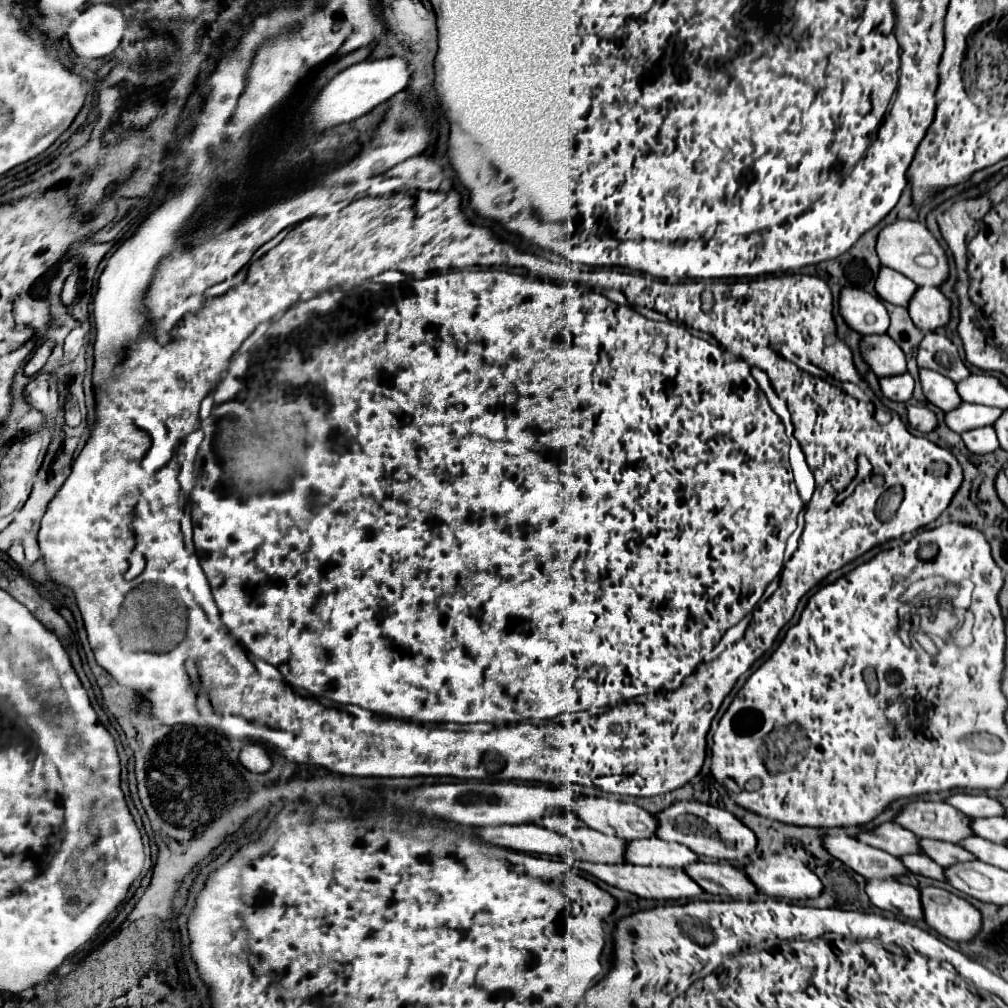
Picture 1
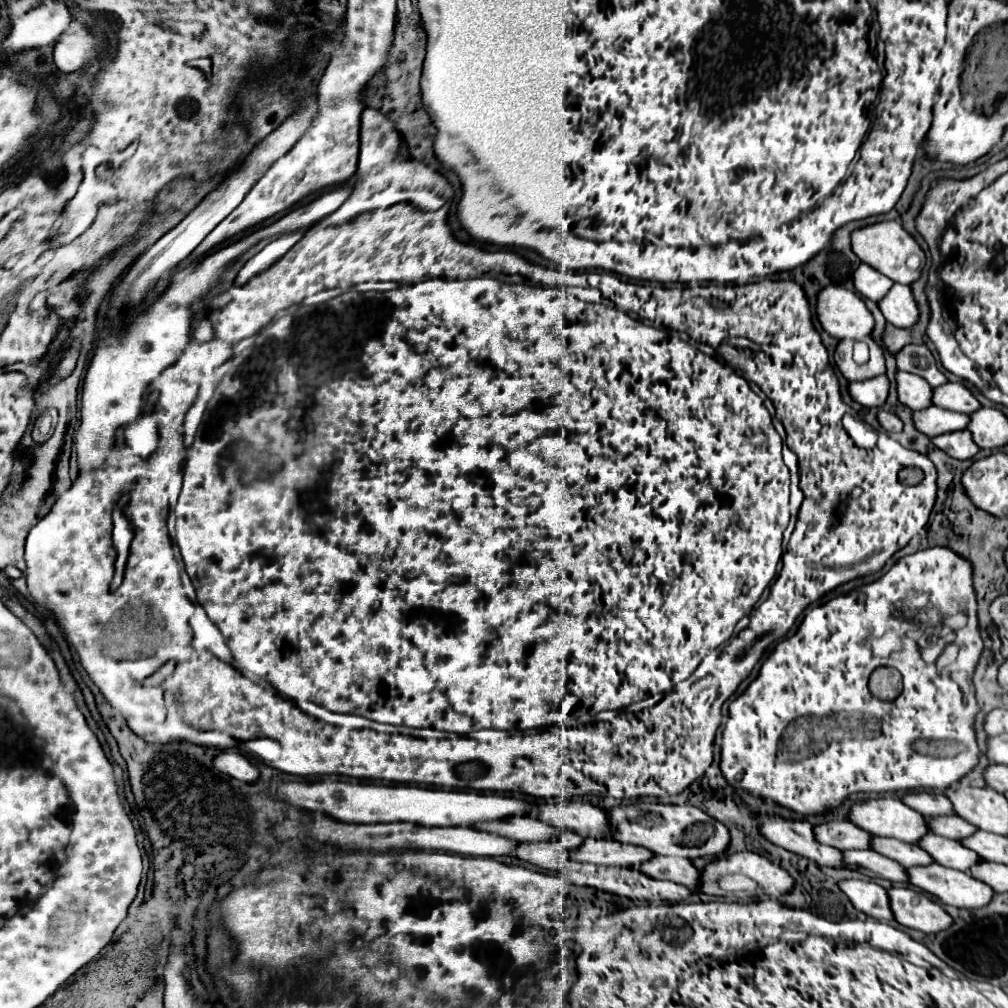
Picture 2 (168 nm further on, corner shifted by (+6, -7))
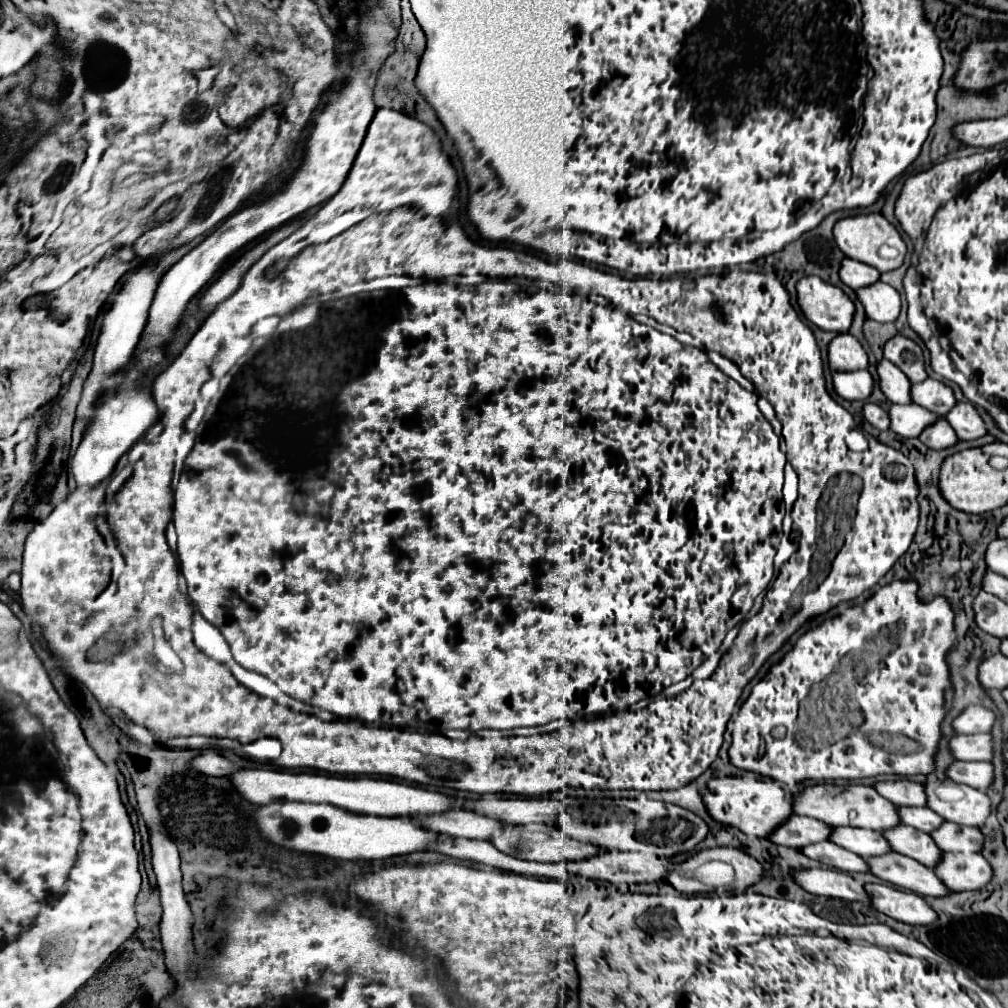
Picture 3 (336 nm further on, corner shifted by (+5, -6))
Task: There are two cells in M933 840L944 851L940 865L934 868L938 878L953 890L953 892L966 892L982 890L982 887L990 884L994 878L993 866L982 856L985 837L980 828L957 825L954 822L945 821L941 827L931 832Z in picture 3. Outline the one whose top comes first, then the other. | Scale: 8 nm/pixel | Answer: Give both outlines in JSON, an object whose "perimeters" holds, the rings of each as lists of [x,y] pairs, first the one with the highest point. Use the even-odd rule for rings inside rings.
{"perimeters":[[[[945,821],[930,835],[944,852],[982,853],[983,851],[985,837],[980,828]]],[[[944,852],[934,870],[955,893],[982,890],[994,878],[993,866],[982,853]]]]}

